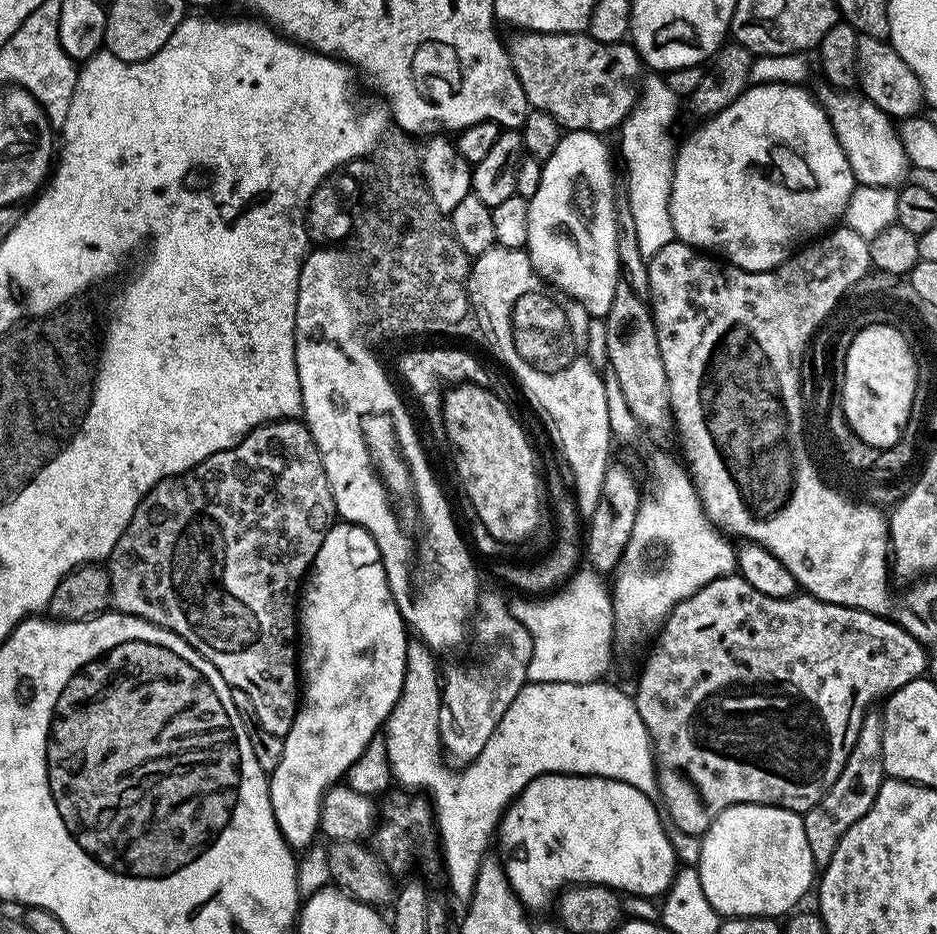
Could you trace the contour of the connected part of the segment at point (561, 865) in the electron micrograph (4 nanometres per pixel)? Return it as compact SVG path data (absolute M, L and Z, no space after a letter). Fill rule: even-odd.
M546 772L543 776L534 778L525 788L516 795L515 800L504 810L500 823L494 833L495 843L500 843L499 859L504 865L504 873L514 890L514 894L520 899L525 909L544 908L548 903L555 901L561 891L569 886L577 884L605 884L606 887L615 890L617 893L633 892L636 896L657 896L663 897L672 885L676 876L678 862L676 862L676 848L664 829L665 821L662 819L662 812L654 801L642 790L630 786L621 780L607 780L601 776L568 776L565 772Z

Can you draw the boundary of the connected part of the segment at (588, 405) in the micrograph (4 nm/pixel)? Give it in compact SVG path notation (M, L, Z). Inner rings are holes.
M510 354L510 356L512 356L512 364L516 366L514 370L518 370L515 379L520 383L521 390L528 395L529 402L538 411L544 412L545 418L548 419L546 428L550 433L551 443L555 447L560 447L560 452L564 455L564 458L562 457L563 463L568 463L568 468L572 471L572 478L570 474L570 488L576 497L579 514L581 517L590 518L600 501L604 475L610 466L610 461L613 459L611 456L614 437L610 426L606 390L603 388L601 373L598 370L588 370L586 366L580 366L580 362L578 362L578 366L572 366L568 370L568 366L574 364L574 362L564 362L564 358L550 358L550 360L544 360L542 364L536 366L536 356L530 356L528 364L522 364L516 354Z

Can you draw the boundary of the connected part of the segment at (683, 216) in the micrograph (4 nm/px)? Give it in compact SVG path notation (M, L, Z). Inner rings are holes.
M758 84L755 86L750 86L745 90L740 97L738 97L734 102L730 102L730 106L726 106L719 112L716 116L709 116L707 119L703 121L704 124L701 126L700 129L697 130L696 133L693 134L692 137L689 138L685 144L681 143L679 145L676 158L674 161L674 167L672 170L672 193L670 194L670 218L674 222L674 230L676 231L676 240L682 244L689 244L691 248L697 250L712 250L708 248L717 248L720 252L725 252L725 257L730 258L731 263L737 266L744 266L747 265L749 262L747 260L768 260L766 262L768 268L777 268L779 264L783 264L785 260L788 259L789 256L793 255L794 247L792 248L792 243L795 242L796 236L794 233L791 232L788 228L780 228L780 224L796 224L799 222L800 219L803 218L804 212L808 212L808 224L812 228L820 228L823 229L825 227L824 219L829 216L830 219L839 221L841 217L843 217L844 211L846 210L846 206L850 202L850 198L852 197L852 189L857 187L856 178L852 175L852 171L850 170L850 162L846 162L846 154L842 150L842 146L838 142L838 138L834 134L834 130L830 126L830 122L828 121L828 115L824 113L824 109L820 107L819 103L811 95L808 96L804 93L805 89L803 87L794 85L794 84Z

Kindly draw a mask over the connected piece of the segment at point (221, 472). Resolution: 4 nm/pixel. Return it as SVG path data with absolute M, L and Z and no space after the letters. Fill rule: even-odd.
M296 418L262 424L241 438L233 448L215 452L201 464L193 466L190 471L179 476L169 476L167 480L158 482L140 499L140 504L134 510L122 538L118 538L111 556L106 561L112 587L111 607L115 611L125 612L128 616L148 620L159 628L169 628L187 644L194 646L194 650L198 650L198 654L202 654L206 662L214 665L230 687L250 694L250 702L254 702L260 727L283 738L290 734L290 726L294 726L298 707L298 589L308 569L312 567L312 559L318 554L328 529L334 523L335 512L336 503L332 500L328 475L324 472L324 463L320 460L320 452L316 449L312 435L308 433L308 425Z

